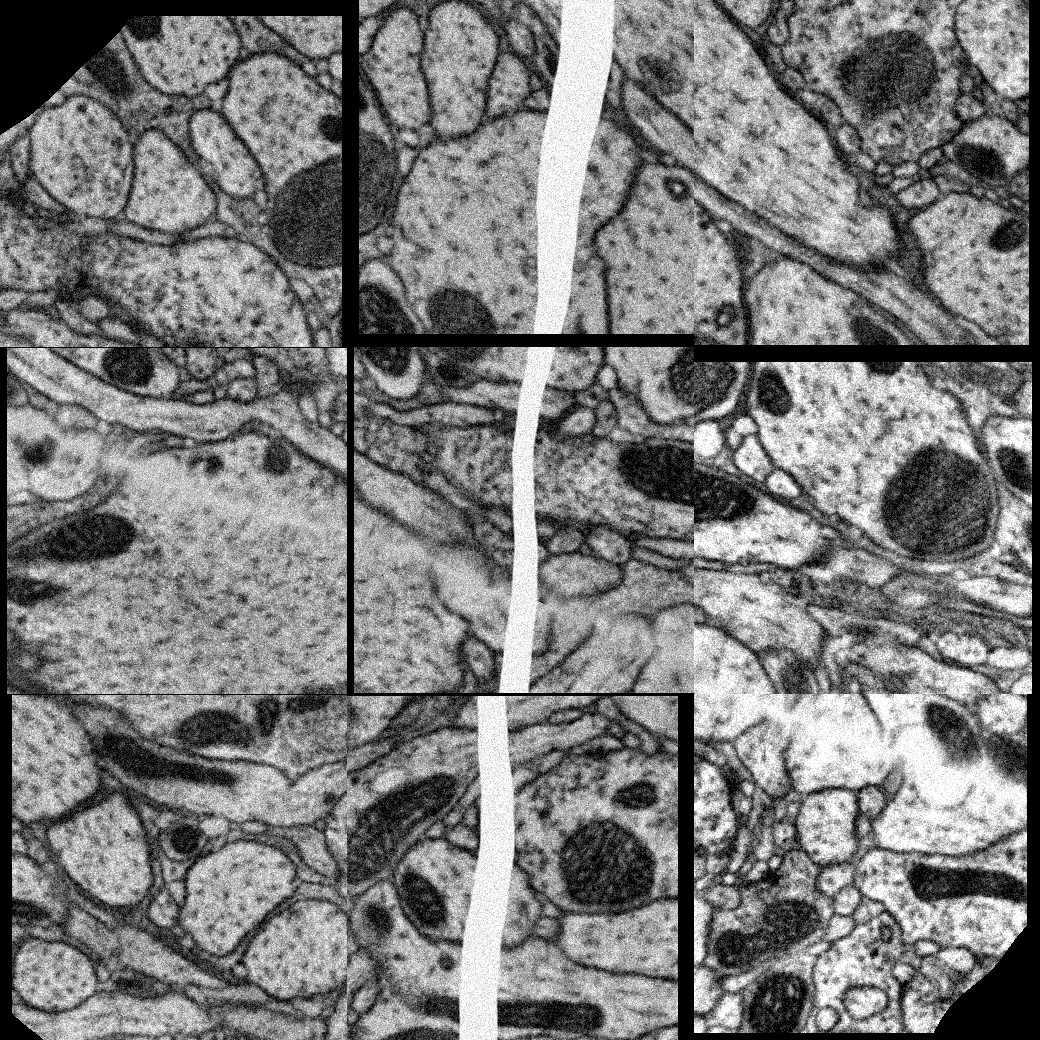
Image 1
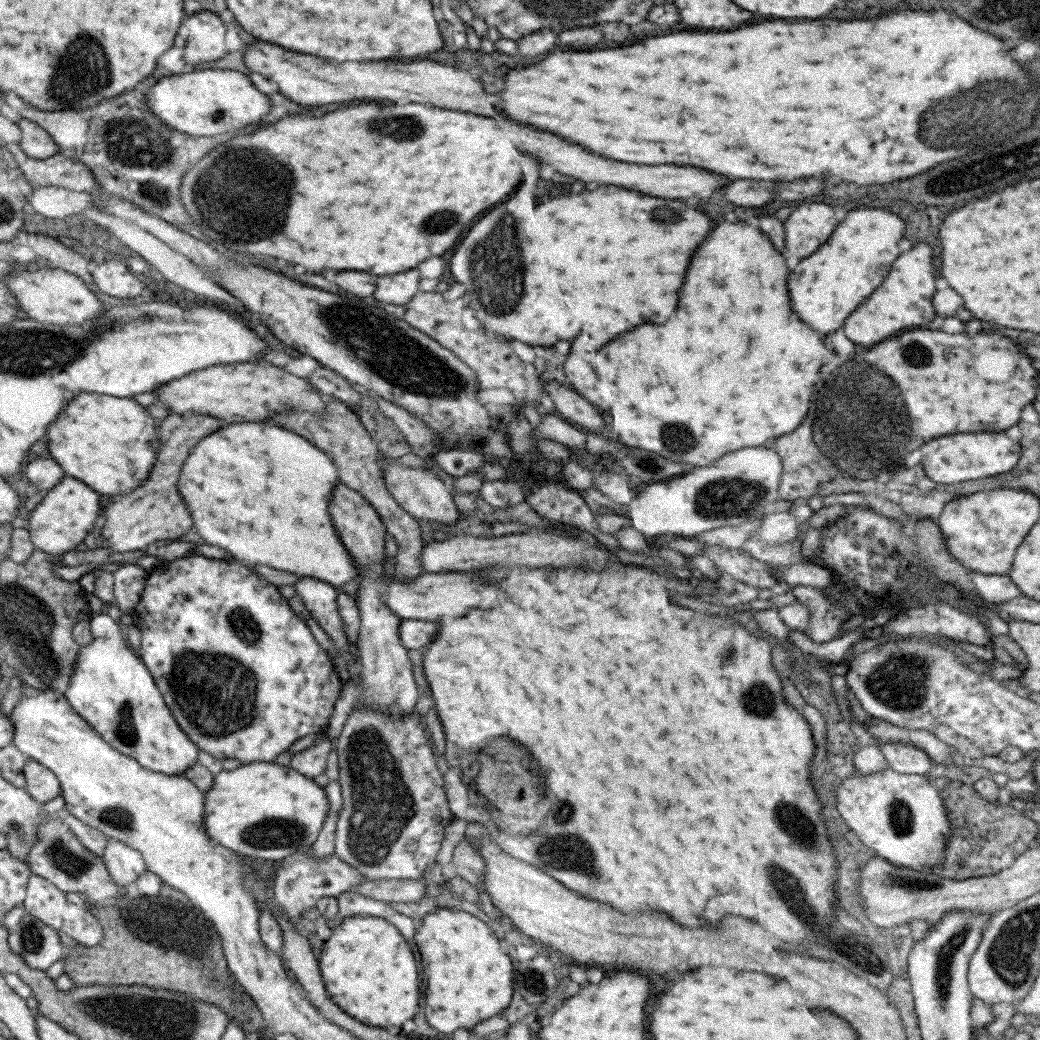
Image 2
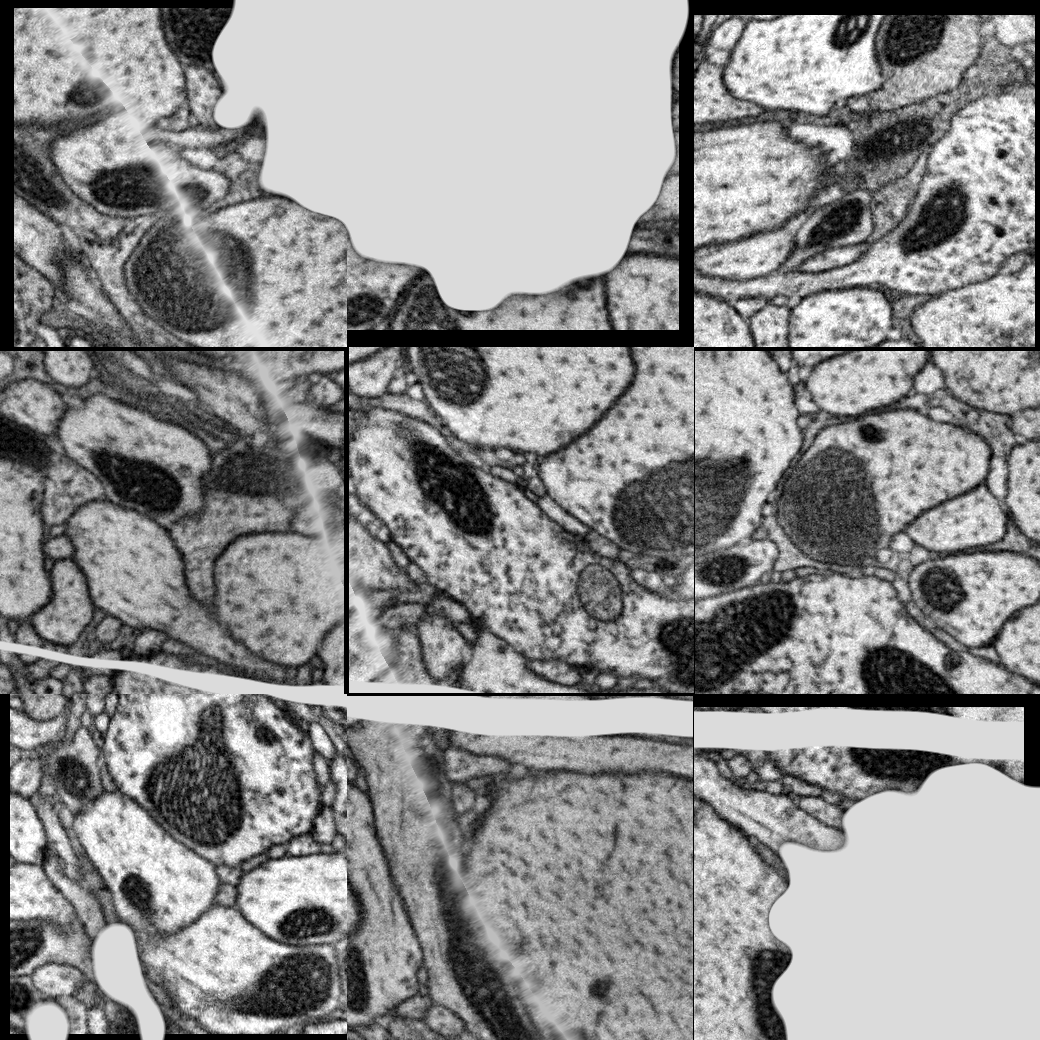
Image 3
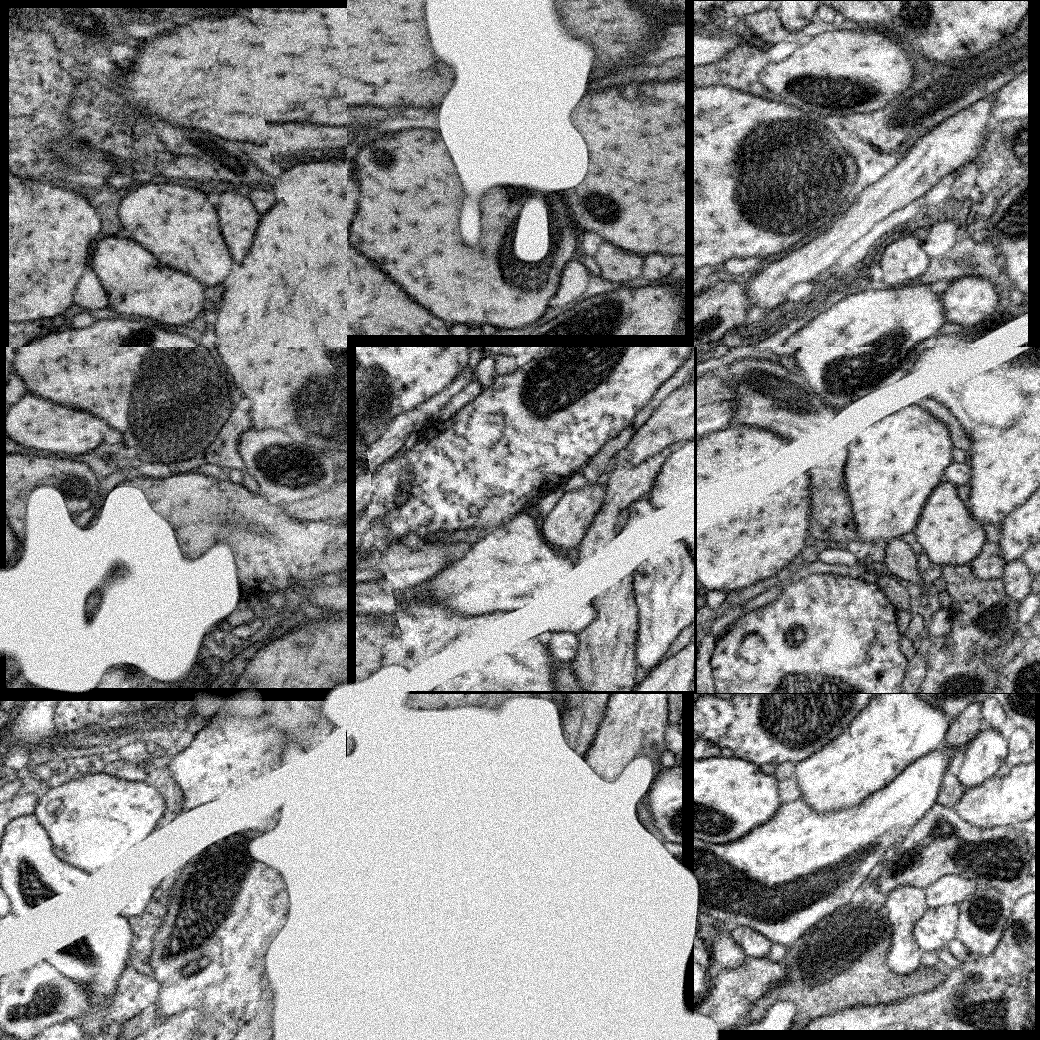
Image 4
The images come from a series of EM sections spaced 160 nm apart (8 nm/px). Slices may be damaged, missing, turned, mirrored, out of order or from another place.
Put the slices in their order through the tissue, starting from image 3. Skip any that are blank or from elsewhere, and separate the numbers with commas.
3, 4, 1, 2

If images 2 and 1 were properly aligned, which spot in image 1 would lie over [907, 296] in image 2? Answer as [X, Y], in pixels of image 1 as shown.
[392, 65]

